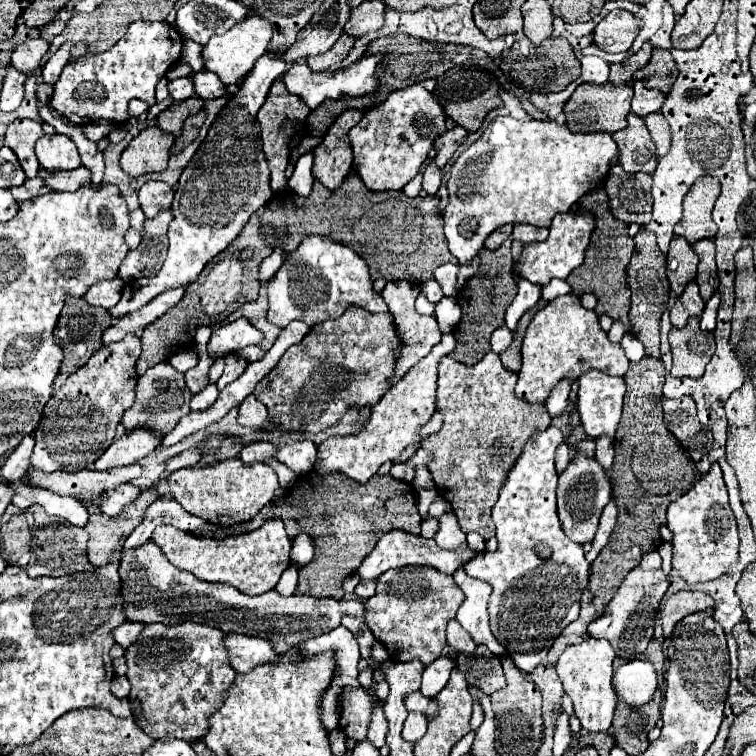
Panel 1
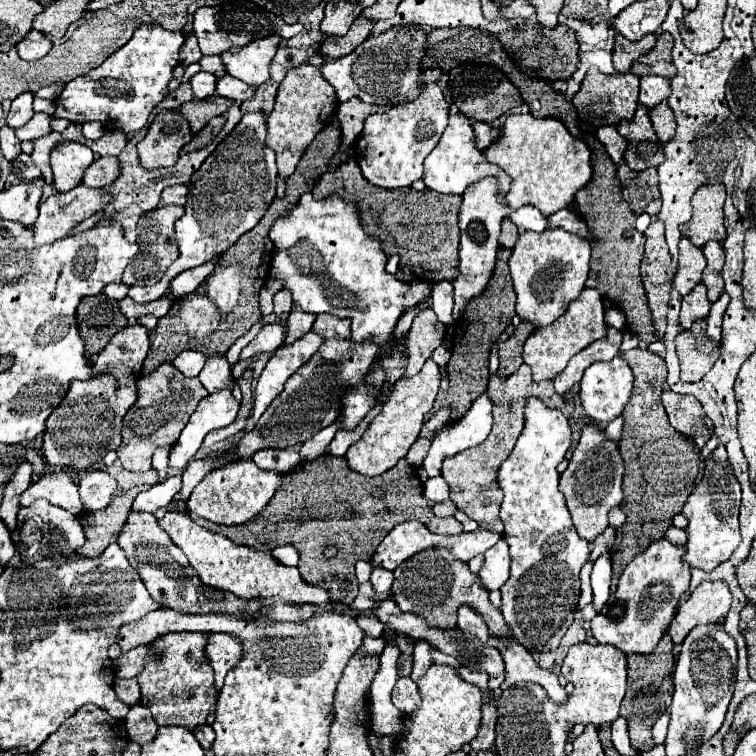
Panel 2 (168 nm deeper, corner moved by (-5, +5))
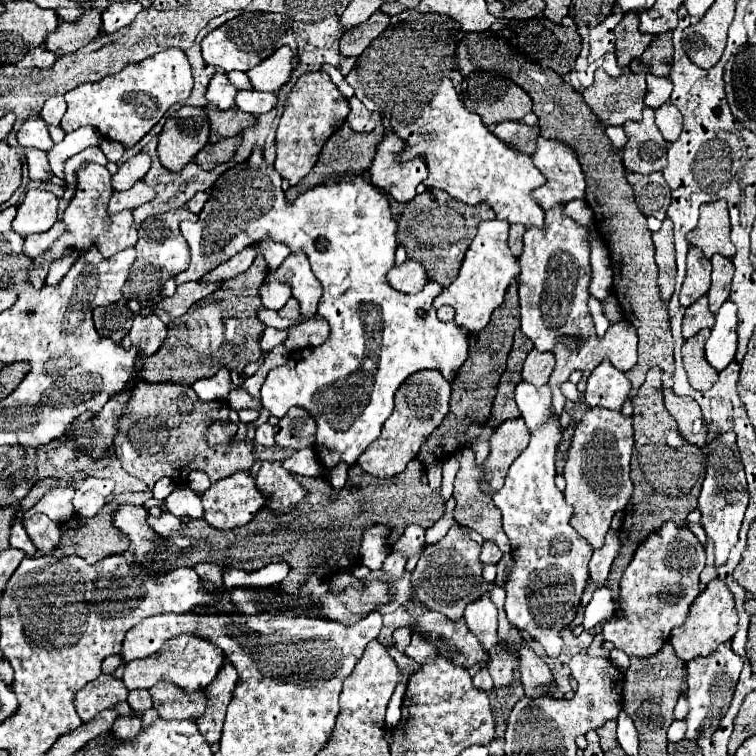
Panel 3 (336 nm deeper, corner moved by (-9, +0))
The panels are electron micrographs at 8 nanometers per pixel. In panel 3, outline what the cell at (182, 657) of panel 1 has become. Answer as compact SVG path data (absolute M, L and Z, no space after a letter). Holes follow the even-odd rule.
M159 681L149 689L153 697L153 709L161 719L199 719L207 709L205 691L187 693L169 681Z

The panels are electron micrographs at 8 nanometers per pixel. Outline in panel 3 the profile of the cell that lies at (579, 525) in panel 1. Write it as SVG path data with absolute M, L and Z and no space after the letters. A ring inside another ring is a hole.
M589 409L575 429L563 477L567 479L565 501L575 509L571 517L573 529L585 537L593 549L603 545L611 519L619 509L625 509L633 495L629 481L629 459L633 449L631 417L609 409Z

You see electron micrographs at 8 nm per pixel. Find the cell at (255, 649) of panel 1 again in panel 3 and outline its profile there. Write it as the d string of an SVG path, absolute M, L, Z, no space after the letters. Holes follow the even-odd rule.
M185 633L181 637L169 639L163 645L163 649L153 653L151 657L125 663L123 683L129 691L133 691L133 689L151 689L153 683L167 679L185 691L197 691L197 689L205 689L219 675L223 665L225 665L225 653L221 649L217 649L213 643L201 637L193 637Z

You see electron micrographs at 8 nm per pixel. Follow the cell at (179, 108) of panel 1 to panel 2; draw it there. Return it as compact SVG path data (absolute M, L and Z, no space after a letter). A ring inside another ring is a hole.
M211 96L205 100L191 100L191 102L183 104L179 108L179 112L189 120L193 134L197 134L197 132L201 132L201 128L205 128L205 124L209 124L211 118L223 116L229 106L231 106L229 98Z

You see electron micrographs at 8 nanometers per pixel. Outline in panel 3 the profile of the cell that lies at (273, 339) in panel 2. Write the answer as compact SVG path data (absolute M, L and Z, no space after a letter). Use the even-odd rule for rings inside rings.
M267 327L261 337L259 337L259 345L261 345L261 351L269 353L273 351L277 345L281 345L287 337L287 331L279 331L279 329L273 329L273 327Z

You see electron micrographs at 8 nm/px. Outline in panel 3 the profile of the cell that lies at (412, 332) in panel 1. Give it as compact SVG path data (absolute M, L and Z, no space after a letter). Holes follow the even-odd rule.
M339 461L331 471L329 471L329 483L333 485L333 493L337 493L339 489L343 489L347 481L347 463Z

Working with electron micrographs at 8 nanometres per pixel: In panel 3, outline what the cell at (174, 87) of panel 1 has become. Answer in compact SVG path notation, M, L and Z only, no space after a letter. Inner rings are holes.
M217 69L215 75L211 77L209 85L207 85L205 99L209 101L209 107L231 109L235 105L235 93L237 93L237 89L227 81L225 71Z

